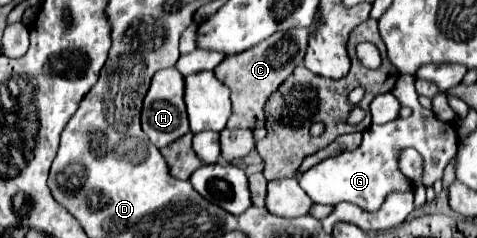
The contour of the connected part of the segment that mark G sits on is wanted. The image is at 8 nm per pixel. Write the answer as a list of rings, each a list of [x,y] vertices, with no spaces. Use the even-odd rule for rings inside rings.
[[[400,75],[392,89],[392,95],[400,101],[400,105],[412,109],[412,115],[408,119],[396,119],[396,121],[390,121],[384,125],[370,125],[370,129],[364,131],[364,139],[358,149],[328,157],[328,159],[320,161],[318,165],[314,165],[312,169],[308,169],[300,177],[300,187],[306,191],[306,195],[314,203],[332,205],[332,203],[348,201],[368,213],[376,213],[390,193],[406,193],[406,191],[414,189],[414,181],[400,183],[400,169],[398,169],[398,161],[396,161],[396,151],[410,147],[410,145],[416,145],[416,151],[424,159],[422,187],[428,189],[434,185],[434,181],[442,179],[444,167],[448,165],[448,151],[452,151],[452,157],[456,155],[458,133],[452,123],[438,119],[432,113],[432,109],[424,109],[418,103],[418,93],[414,91],[414,81],[416,81],[414,75]]]

